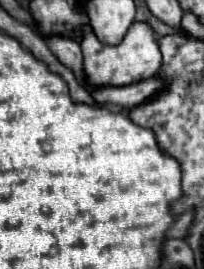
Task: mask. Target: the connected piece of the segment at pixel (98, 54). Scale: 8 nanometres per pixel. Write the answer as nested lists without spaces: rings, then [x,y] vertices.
[[[136,21],[128,29],[120,45],[104,45],[98,41],[94,31],[86,25],[82,31],[82,51],[84,51],[84,73],[88,87],[102,85],[132,85],[142,79],[154,77],[162,67],[162,53],[158,47],[158,35],[146,21]]]

